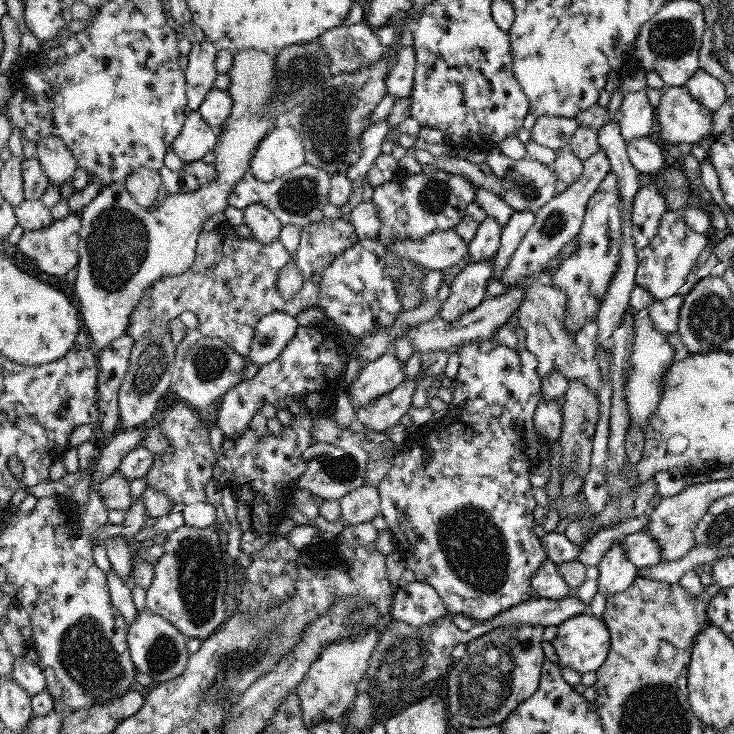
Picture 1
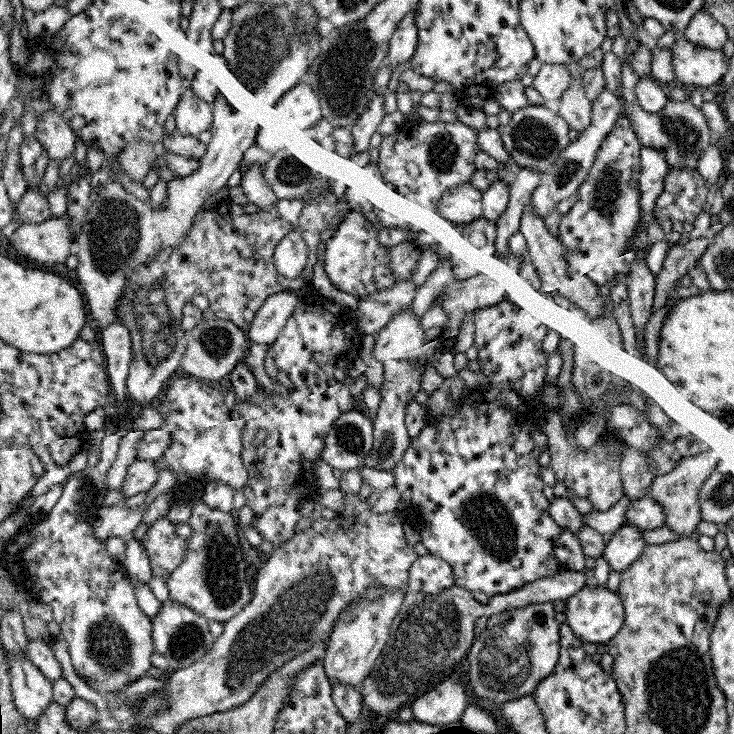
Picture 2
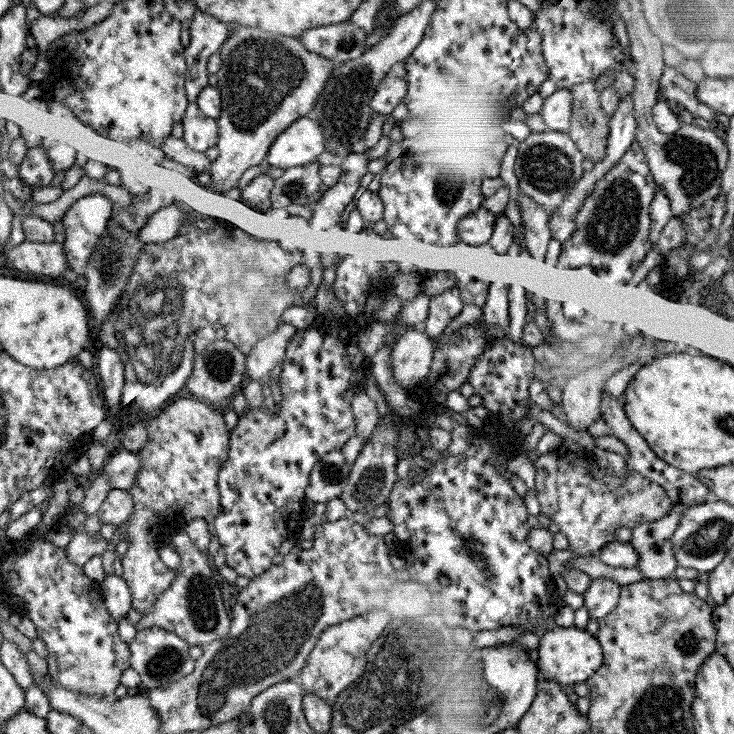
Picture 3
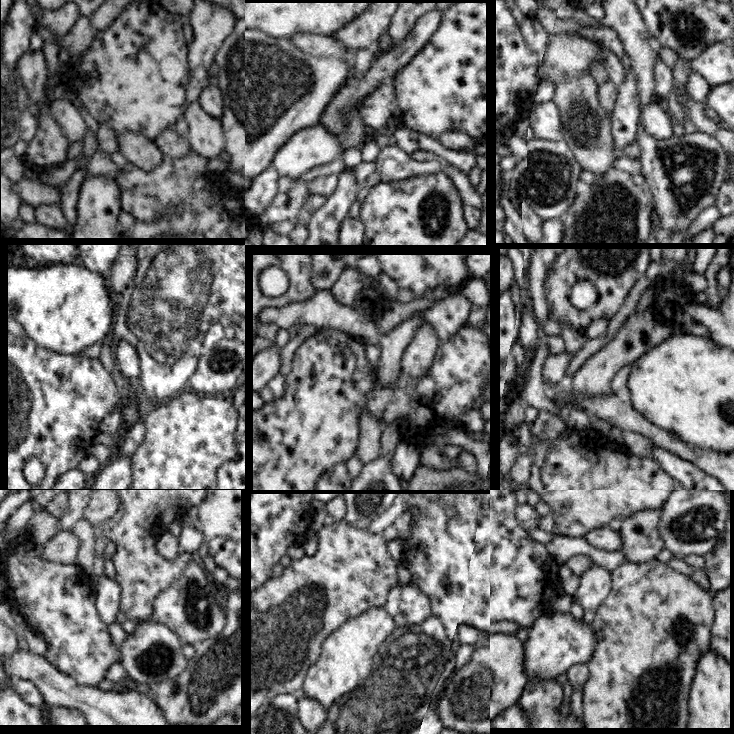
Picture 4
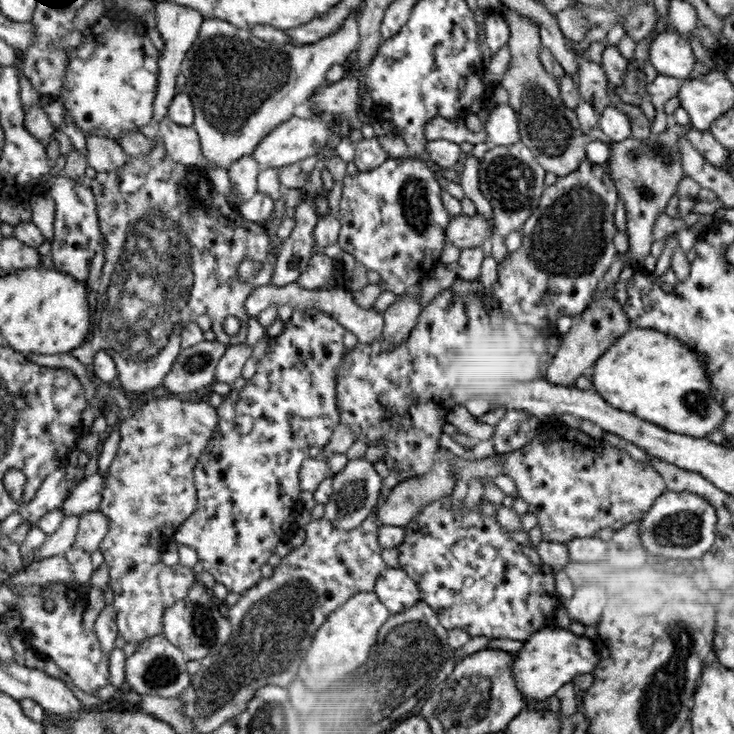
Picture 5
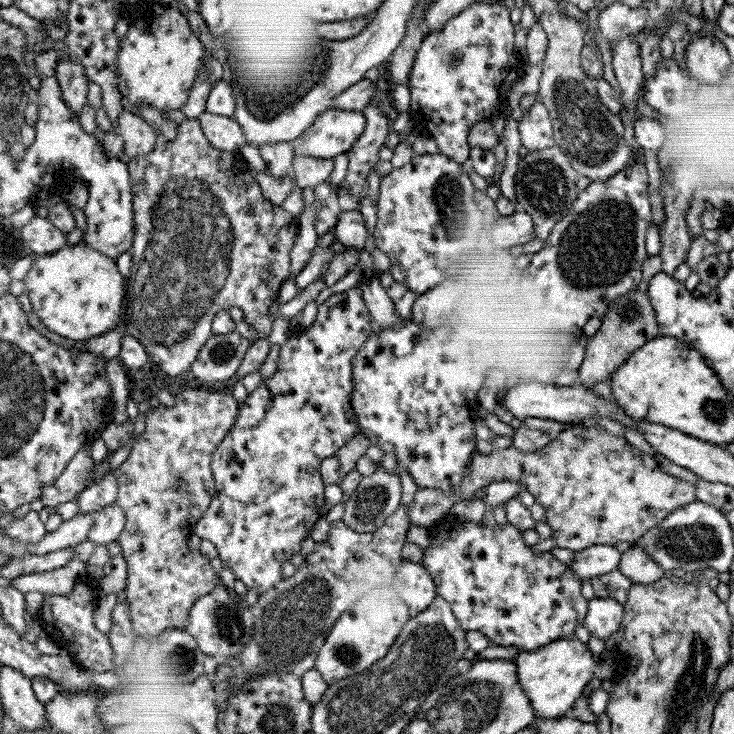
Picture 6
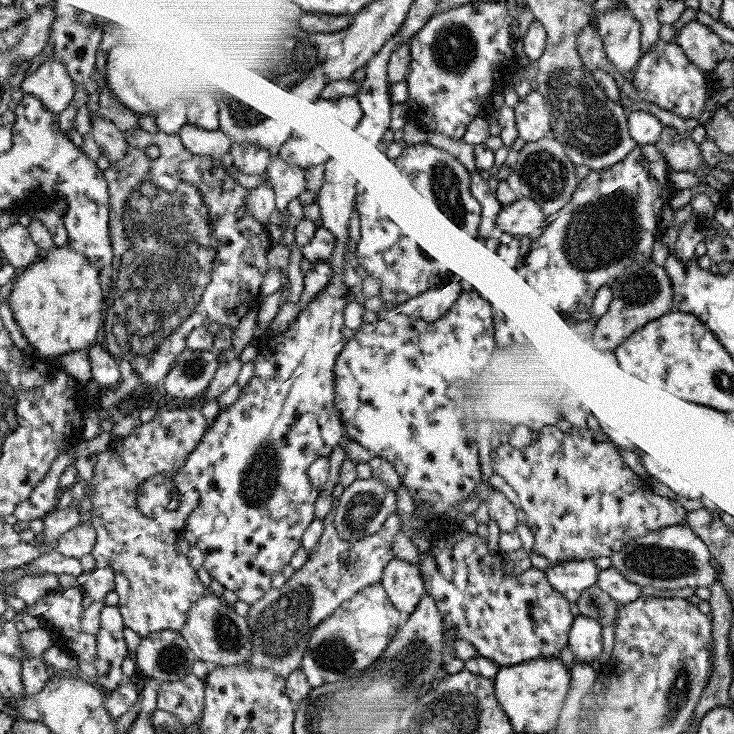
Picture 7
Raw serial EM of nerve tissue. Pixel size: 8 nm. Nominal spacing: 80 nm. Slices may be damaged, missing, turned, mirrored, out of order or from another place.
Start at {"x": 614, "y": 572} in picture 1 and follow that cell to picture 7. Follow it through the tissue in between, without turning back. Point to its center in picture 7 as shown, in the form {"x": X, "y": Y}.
{"x": 587, "y": 638}

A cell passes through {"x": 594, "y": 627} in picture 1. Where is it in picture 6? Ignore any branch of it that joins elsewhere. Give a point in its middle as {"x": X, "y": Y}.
{"x": 554, "y": 678}

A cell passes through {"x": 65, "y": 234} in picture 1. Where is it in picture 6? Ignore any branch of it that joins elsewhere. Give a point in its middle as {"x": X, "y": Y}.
{"x": 43, "y": 237}

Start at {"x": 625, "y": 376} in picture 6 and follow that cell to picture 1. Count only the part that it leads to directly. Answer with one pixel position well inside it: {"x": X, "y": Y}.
{"x": 721, "y": 402}

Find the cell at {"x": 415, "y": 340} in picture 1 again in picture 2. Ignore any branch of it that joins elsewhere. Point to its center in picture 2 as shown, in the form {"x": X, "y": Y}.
{"x": 490, "y": 288}

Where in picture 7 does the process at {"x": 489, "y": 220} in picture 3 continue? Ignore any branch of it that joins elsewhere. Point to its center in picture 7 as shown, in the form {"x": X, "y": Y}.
{"x": 525, "y": 218}

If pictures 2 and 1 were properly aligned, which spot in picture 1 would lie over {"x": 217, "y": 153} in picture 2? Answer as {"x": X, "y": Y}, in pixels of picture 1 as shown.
{"x": 219, "y": 173}

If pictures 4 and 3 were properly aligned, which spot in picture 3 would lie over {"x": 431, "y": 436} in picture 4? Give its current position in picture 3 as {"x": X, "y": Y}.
{"x": 428, "y": 423}

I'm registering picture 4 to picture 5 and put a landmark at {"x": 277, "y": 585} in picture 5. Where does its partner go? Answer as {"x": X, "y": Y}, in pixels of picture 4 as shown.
{"x": 289, "y": 590}

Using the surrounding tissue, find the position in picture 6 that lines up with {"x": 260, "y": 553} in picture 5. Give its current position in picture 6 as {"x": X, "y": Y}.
{"x": 280, "y": 547}

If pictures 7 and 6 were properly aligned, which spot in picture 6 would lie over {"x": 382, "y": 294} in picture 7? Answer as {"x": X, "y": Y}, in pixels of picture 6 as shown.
{"x": 406, "y": 278}

